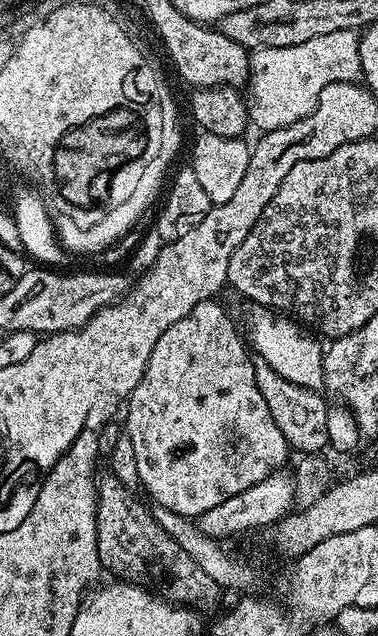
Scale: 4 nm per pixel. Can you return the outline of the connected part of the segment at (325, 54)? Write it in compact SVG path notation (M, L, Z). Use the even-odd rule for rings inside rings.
M337 31L312 38L297 46L264 47L251 51L248 89L252 94L248 110L253 127L271 132L307 117L316 108L320 92L332 82L355 83L361 79L359 33Z

